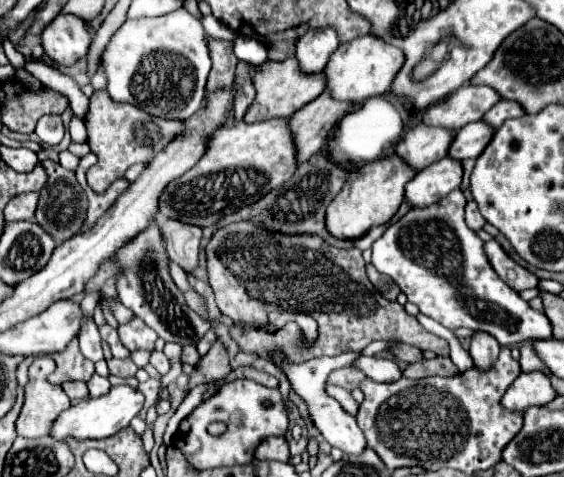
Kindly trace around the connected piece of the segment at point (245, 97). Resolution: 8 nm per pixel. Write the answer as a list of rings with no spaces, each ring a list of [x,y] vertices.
[[[238,62],[238,68],[236,68],[236,78],[240,78],[238,82],[244,84],[240,86],[240,92],[238,92],[238,98],[234,102],[234,118],[236,122],[240,122],[248,110],[248,106],[254,102],[254,96],[256,96],[256,90],[252,86],[252,80],[248,78],[248,72],[246,72],[246,62]]]

